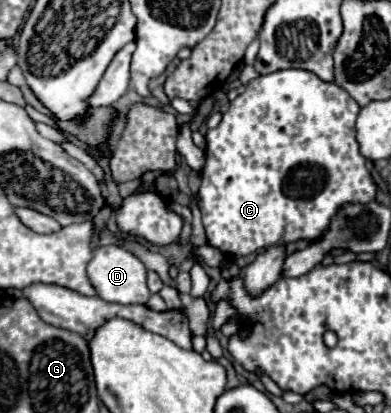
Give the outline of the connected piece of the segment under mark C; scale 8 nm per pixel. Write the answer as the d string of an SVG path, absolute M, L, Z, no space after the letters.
M279 70L279 72L271 72L265 76L257 76L255 80L251 80L245 86L245 92L239 94L229 110L223 114L221 122L217 128L207 130L207 164L201 170L201 188L199 188L199 196L201 196L201 214L203 214L203 226L207 232L207 242L215 248L219 248L225 254L233 254L233 256L247 256L253 254L261 248L269 248L275 244L287 244L287 242L295 242L295 240L315 240L319 238L319 234L323 234L323 230L327 230L327 222L331 220L331 216L335 214L335 210L347 202L371 202L375 200L375 182L371 180L371 174L365 168L365 158L359 154L359 146L355 140L355 120L359 114L359 106L357 102L335 82L323 82L319 80L315 74L307 72L307 70Z

